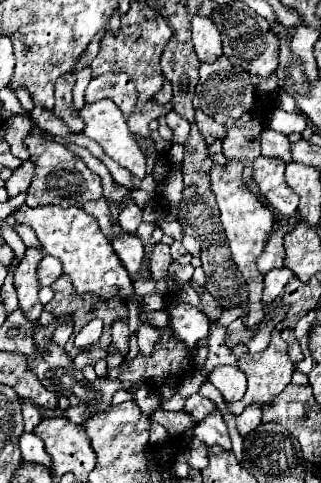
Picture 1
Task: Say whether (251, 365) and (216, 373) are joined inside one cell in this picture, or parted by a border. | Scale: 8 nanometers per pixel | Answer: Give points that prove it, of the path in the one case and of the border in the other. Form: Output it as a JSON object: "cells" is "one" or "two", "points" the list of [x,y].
{"cells":"two","points":[[228,403],[235,403],[236,401],[240,401],[244,397],[247,389],[246,374],[238,367]]}

